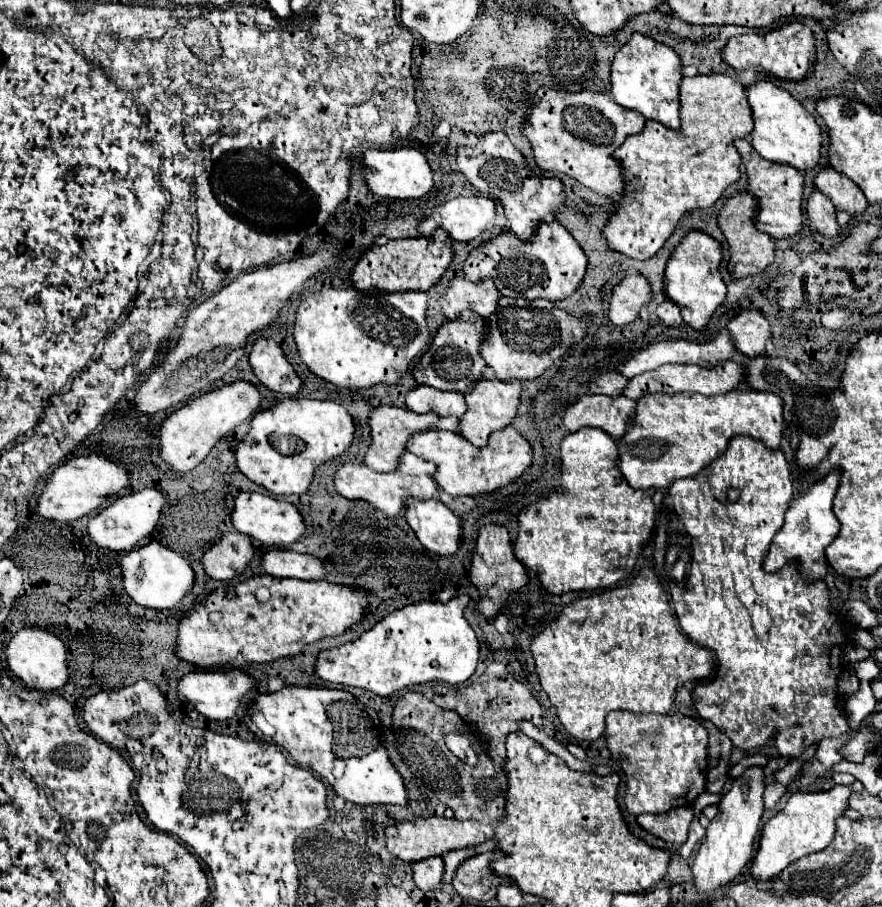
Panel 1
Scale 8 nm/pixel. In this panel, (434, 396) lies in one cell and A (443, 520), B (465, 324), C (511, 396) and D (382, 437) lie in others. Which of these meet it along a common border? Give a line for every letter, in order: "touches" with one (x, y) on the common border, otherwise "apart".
A: apart
B: touches (438, 388)
C: touches (465, 405)
D: touches (423, 413)

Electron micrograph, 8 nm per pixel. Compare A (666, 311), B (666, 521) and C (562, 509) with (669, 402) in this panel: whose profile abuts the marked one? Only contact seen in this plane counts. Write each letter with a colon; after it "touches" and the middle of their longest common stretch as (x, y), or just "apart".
A: apart
B: touches (723, 454)
C: touches (627, 480)

